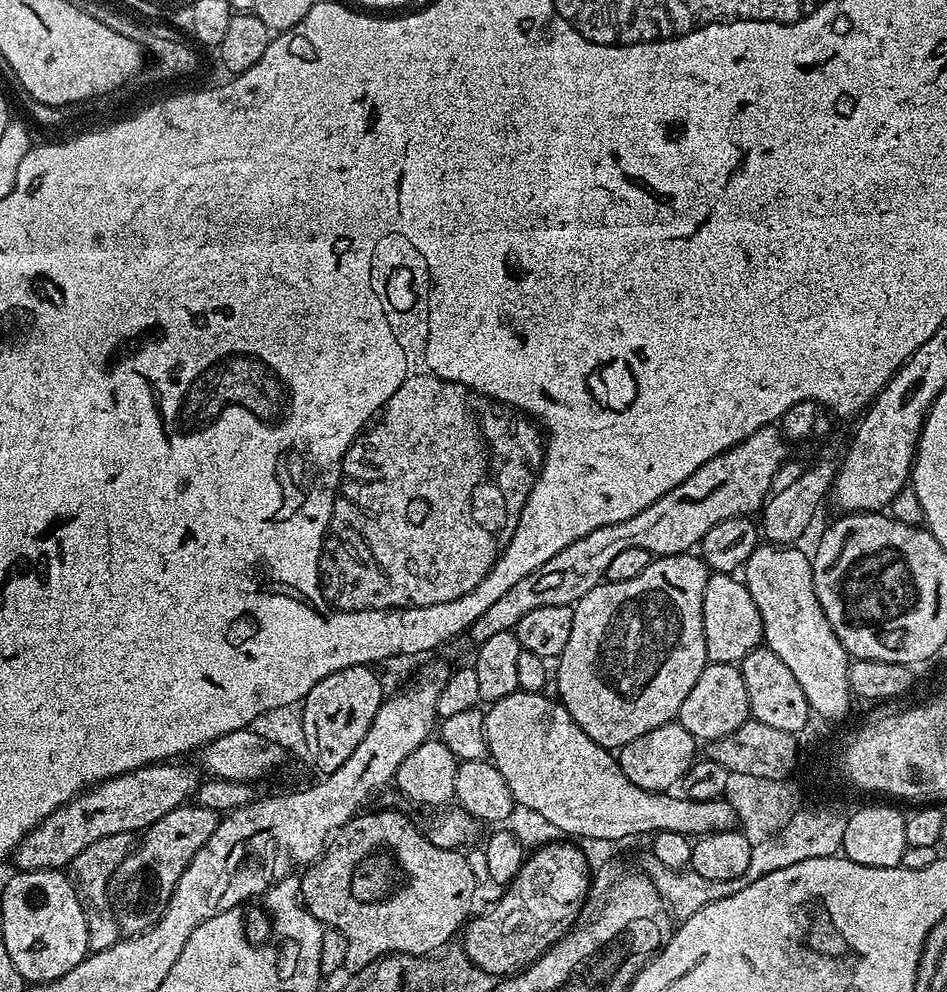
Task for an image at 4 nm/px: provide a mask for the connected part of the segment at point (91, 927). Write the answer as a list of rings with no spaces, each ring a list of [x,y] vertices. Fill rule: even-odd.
[[[131,832],[103,836],[98,838],[98,842],[90,842],[90,846],[86,846],[86,850],[82,850],[82,854],[75,856],[66,869],[80,899],[82,914],[86,914],[88,946],[92,952],[106,950],[122,939],[122,933],[112,909],[110,889],[112,875],[118,870],[120,863],[128,857],[128,853],[132,851],[133,847],[134,836]]]

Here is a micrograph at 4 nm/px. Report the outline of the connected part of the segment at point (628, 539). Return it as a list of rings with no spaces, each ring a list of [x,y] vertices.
[[[769,426],[750,434],[742,442],[738,442],[728,452],[718,454],[700,466],[686,478],[686,482],[678,482],[674,490],[662,494],[658,502],[650,502],[646,510],[634,514],[634,518],[626,518],[626,522],[614,522],[610,526],[598,526],[578,542],[566,546],[566,550],[558,550],[550,562],[542,562],[538,570],[526,574],[526,578],[518,578],[490,610],[483,612],[468,628],[467,635],[472,636],[473,645],[486,642],[486,638],[494,638],[494,634],[511,632],[530,614],[530,610],[538,610],[541,606],[575,606],[594,586],[598,586],[607,577],[610,562],[614,562],[622,550],[646,550],[653,557],[681,556],[684,552],[692,552],[700,540],[718,522],[726,522],[726,518],[756,514],[763,509],[774,485],[776,475],[788,456],[789,445],[779,427]]]

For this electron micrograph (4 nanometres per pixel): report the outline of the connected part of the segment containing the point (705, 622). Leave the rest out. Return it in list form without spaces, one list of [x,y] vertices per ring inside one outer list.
[[[712,572],[708,577],[706,594],[702,594],[702,626],[706,634],[706,654],[714,664],[739,665],[746,658],[746,654],[761,647],[764,638],[764,623],[758,614],[758,606],[754,606],[754,598],[750,598],[750,590],[743,579],[726,572]]]

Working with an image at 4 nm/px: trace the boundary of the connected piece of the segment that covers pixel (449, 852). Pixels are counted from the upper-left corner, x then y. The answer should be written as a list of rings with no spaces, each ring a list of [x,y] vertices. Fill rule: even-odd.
[[[390,846],[390,866],[376,866],[370,870],[362,868],[360,874],[364,874],[364,876],[358,876],[358,880],[360,880],[358,884],[366,886],[366,888],[360,890],[360,886],[358,886],[358,892],[360,894],[368,892],[366,898],[358,898],[358,900],[362,900],[362,904],[366,904],[364,900],[368,900],[368,906],[376,906],[374,902],[370,902],[370,898],[382,894],[382,888],[386,888],[392,894],[392,904],[388,910],[390,914],[374,912],[374,918],[370,914],[354,910],[356,908],[354,904],[358,904],[358,902],[354,902],[354,892],[350,892],[352,898],[348,898],[348,894],[344,894],[344,892],[334,892],[334,888],[338,884],[334,884],[334,886],[330,884],[330,890],[328,890],[326,882],[310,880],[310,874],[307,871],[299,877],[300,898],[308,912],[314,914],[314,918],[318,918],[321,924],[329,928],[337,928],[342,930],[342,934],[346,934],[348,949],[344,968],[349,973],[354,973],[390,952],[405,952],[415,956],[434,953],[464,928],[470,916],[468,911],[472,908],[472,899],[475,898],[476,891],[478,891],[478,885],[465,853],[454,848],[439,848],[438,854],[434,856],[432,872],[430,874],[426,874],[426,872],[428,870],[424,866],[420,866],[420,874],[414,876],[416,882],[412,882],[398,856],[398,850],[394,846]],[[372,874],[376,876],[376,882],[380,884],[380,888],[374,888],[374,890],[368,888],[366,882],[368,882],[368,876],[372,876]]]

